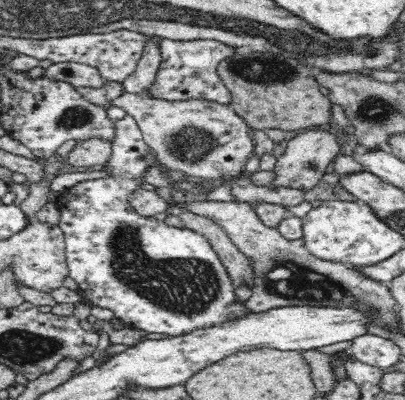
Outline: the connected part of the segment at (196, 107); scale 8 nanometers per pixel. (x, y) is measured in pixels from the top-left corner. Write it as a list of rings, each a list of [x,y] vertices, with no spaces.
[[[124,92],[113,99],[113,105],[130,115],[142,132],[142,139],[155,154],[160,165],[172,171],[181,171],[185,179],[220,179],[221,185],[230,185],[232,200],[236,203],[272,203],[298,205],[304,201],[304,192],[293,187],[279,185],[256,185],[251,180],[253,173],[245,171],[245,165],[254,155],[253,129],[236,114],[231,103],[218,103],[210,99],[166,101],[154,99],[144,93]]]

